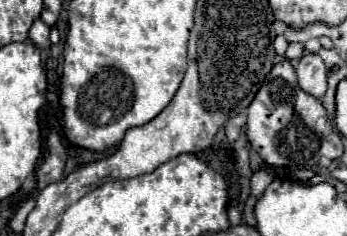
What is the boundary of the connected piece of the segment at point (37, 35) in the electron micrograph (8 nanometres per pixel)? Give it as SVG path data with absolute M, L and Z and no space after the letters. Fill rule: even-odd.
M36 21L32 25L32 29L30 29L30 41L34 45L38 45L38 47L50 47L52 45L50 39L48 39L48 35L50 35L50 27L44 25L42 21Z

